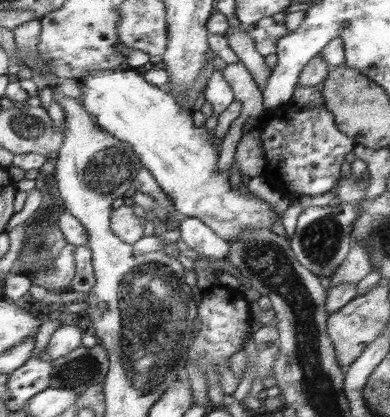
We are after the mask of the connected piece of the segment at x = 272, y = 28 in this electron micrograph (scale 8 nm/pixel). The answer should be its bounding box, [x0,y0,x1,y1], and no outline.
[245,17,289,56]

